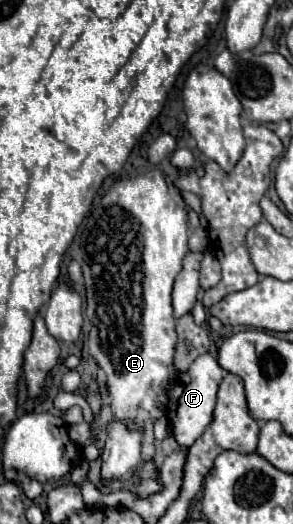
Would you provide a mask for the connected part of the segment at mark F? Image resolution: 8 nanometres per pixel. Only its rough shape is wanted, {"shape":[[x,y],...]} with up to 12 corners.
{"shape":[[199,355],[173,387],[169,421],[191,447],[213,421],[223,369]]}

